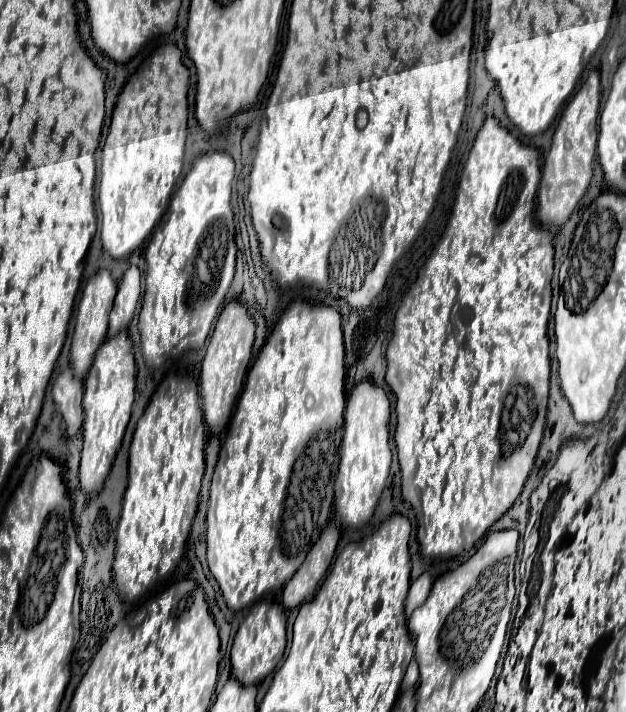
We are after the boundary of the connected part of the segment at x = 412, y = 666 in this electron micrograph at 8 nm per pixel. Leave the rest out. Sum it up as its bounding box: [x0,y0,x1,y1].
[401,659,419,691]

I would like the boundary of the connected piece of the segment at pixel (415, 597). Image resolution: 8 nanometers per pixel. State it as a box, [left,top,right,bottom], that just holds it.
[405,573,433,617]

